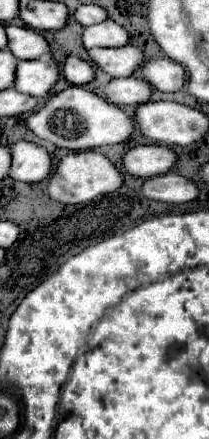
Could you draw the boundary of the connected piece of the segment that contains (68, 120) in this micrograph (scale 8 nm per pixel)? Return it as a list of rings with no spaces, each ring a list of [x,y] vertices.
[[[69,86],[51,96],[43,108],[25,120],[25,126],[39,138],[69,150],[93,150],[107,144],[119,144],[125,142],[133,132],[131,118],[119,106],[105,102],[105,98],[85,90],[83,86]]]

